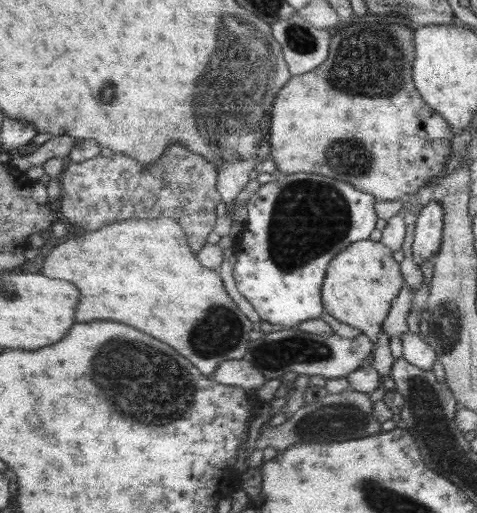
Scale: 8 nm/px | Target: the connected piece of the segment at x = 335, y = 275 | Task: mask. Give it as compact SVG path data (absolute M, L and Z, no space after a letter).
M365 239L352 242L336 252L329 261L320 288L322 310L335 320L360 330L373 346L391 301L404 283L398 262L391 257L391 253L379 241Z

